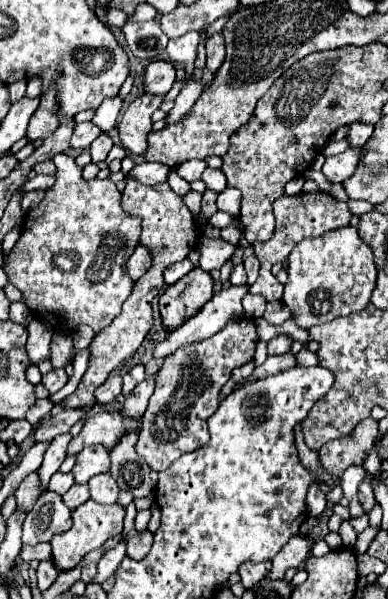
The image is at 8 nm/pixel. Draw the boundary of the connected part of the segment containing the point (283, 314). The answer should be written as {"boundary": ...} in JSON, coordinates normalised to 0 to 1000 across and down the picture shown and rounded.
{"boundary":[[[724,503],[688,506],[678,529],[704,543],[724,543],[750,529],[750,519]]]}

